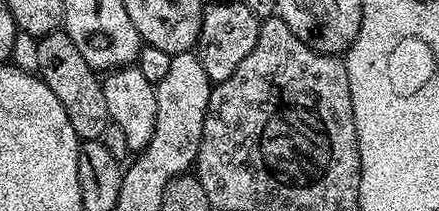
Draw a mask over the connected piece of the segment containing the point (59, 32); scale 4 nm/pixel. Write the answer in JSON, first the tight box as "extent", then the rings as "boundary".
{"extent":[37,28,111,140],"boundary":[[[60,28],[44,34],[37,44],[37,73],[43,83],[61,100],[61,108],[65,108],[65,116],[69,116],[69,124],[73,124],[73,132],[80,140],[102,139],[103,133],[109,129],[111,116],[106,107],[103,83],[100,75],[81,56],[81,51],[73,40],[69,40],[66,30]]]}

